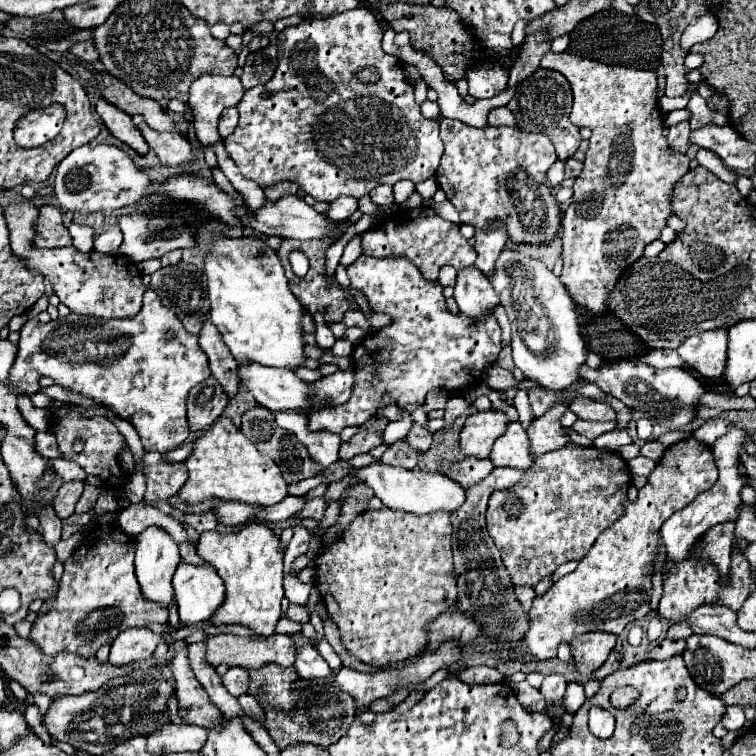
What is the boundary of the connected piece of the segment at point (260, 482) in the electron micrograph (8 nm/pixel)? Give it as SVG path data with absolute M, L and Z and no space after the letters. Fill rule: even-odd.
M219 418L203 436L195 438L193 454L183 464L187 466L189 478L177 496L189 506L217 498L237 498L239 502L271 506L287 496L287 482L283 480L279 466L269 456L261 456L255 444L247 440L229 418Z

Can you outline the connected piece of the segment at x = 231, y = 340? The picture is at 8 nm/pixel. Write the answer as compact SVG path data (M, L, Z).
M213 236L211 248L205 254L203 272L211 300L209 320L217 326L237 362L253 360L289 370L303 364L305 344L299 324L303 306L291 294L279 256L265 240L251 236Z

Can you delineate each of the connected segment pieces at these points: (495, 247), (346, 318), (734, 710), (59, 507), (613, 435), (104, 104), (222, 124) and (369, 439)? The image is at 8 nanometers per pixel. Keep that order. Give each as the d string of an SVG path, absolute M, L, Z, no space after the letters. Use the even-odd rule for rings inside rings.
M495 222L495 226L491 226L491 230L475 230L475 250L479 254L475 268L479 268L483 274L491 276L493 264L495 264L499 252L503 250L505 242L507 242L507 230L505 230L505 226L499 226L499 222Z
M351 310L351 312L347 312L347 314L343 314L343 318L341 318L341 322L345 324L345 326L361 326L363 330L371 330L371 326L369 326L369 322L365 320L365 316L363 316L363 312L361 310Z
M727 706L721 724L723 724L727 730L739 730L739 728L743 728L743 724L745 724L743 708L741 708L741 706Z
M71 480L71 482L65 482L59 488L59 492L55 496L55 502L53 502L53 508L55 508L55 512L57 512L59 518L67 518L67 516L73 514L75 504L77 504L77 500L83 494L83 486L85 486L85 482Z
M615 428L615 430L611 430L611 432L607 432L607 434L601 434L599 438L595 438L595 440L593 440L593 446L599 448L599 450L619 450L621 446L631 444L631 442L633 442L633 440L629 438L627 430Z
M99 98L97 100L95 110L97 110L97 114L101 116L101 120L105 122L105 126L109 128L109 132L115 138L119 138L127 146L135 148L139 154L147 154L149 152L149 146L147 146L143 134L139 134L139 128L133 124L131 116L127 116L117 106L111 106L105 98Z
M235 106L233 108L225 108L223 114L221 114L221 120L219 120L219 134L221 134L221 138L227 138L235 130L237 122L239 122L237 108Z
M373 430L357 432L351 440L347 440L347 442L341 444L339 458L341 458L341 460L351 460L353 456L365 454L365 452L369 452L371 448L375 448L375 446L379 446L379 444L381 444L381 434L379 434L379 432L373 432Z

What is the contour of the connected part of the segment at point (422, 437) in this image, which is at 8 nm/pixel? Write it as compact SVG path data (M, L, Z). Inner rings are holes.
M413 426L409 430L409 434L403 438L403 442L407 442L411 448L415 448L417 452L425 452L431 446L431 434L427 432L427 426Z

